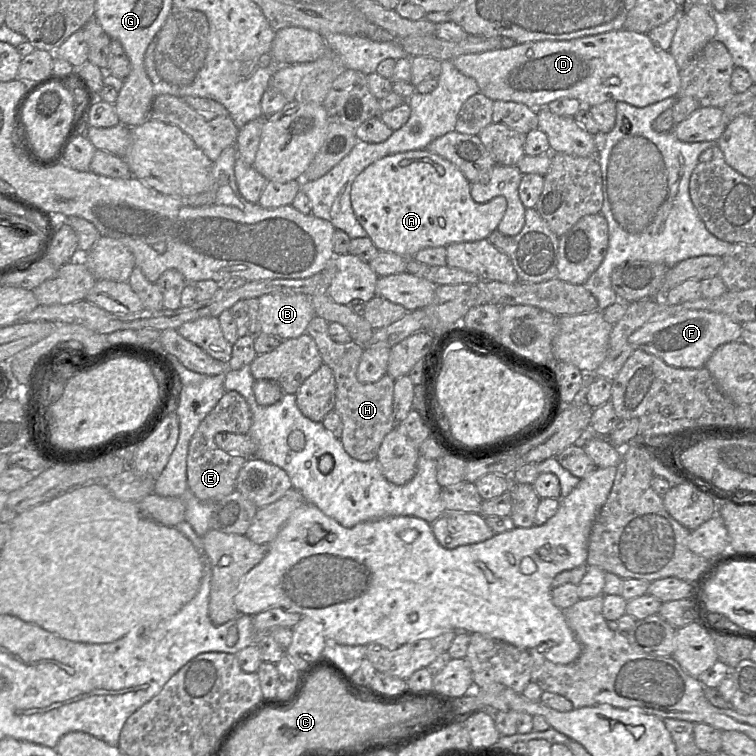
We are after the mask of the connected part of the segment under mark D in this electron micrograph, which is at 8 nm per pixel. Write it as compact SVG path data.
M626 29L613 30L597 35L585 36L571 40L540 40L535 42L515 44L510 48L491 50L482 53L463 54L452 59L452 62L458 71L474 79L478 84L480 90L479 92L484 94L489 99L493 101L523 103L533 109L546 107L550 102L562 98L577 99L582 103L583 106L586 107L591 107L608 101L626 102L636 107L646 107L668 97L678 98L681 85L680 70L671 53L661 49L648 37L647 33L634 32Z

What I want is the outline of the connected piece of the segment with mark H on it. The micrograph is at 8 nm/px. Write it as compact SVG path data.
M314 316L306 329L306 333L316 342L323 363L333 371L336 381L334 411L340 415L343 424L340 441L352 458L367 462L377 458L383 439L398 424L393 413L395 380L386 374L374 383L359 382L357 369L364 352L364 346L353 340L345 344L335 342L329 334L328 326L329 323L325 319Z

